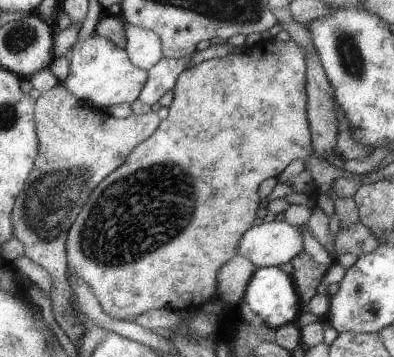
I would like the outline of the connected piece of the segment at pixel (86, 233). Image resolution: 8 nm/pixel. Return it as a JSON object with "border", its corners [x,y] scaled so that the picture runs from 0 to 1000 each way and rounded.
{"border":[[[688,109],[660,118],[609,148],[581,151],[566,162],[538,162],[472,190],[439,244],[439,280],[429,322],[411,336],[396,367],[353,401],[320,443],[320,451],[272,490],[231,538],[211,574],[168,672],[170,754],[178,768],[198,773],[244,824],[264,877],[284,888],[330,899],[345,885],[388,866],[500,871],[528,840],[551,835],[553,754],[604,709],[619,658],[640,636],[655,591],[655,524],[670,501],[711,490],[746,445],[782,445],[792,434],[789,353],[777,328],[777,213],[779,151],[751,115]]]}

